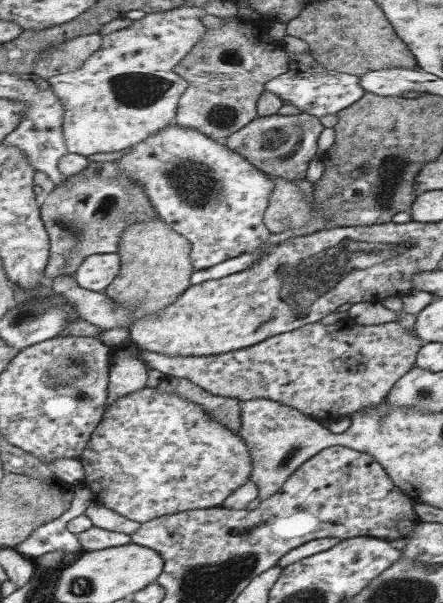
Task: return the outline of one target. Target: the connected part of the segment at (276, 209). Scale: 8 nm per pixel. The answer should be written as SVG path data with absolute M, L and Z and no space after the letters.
M268 177L273 182L268 208L264 213L264 224L271 233L280 233L292 227L304 227L311 218L311 205L305 200L302 190L292 182L279 177Z

